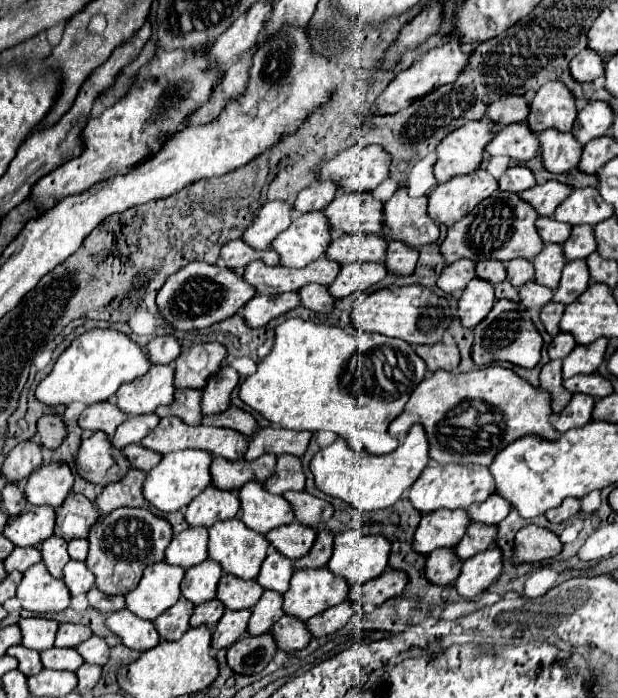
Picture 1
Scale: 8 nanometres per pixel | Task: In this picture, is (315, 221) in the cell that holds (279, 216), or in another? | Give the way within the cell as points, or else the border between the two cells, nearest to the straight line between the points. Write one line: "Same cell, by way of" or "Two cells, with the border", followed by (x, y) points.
Two cells, with the border (270, 248), (271, 243), (275, 240), (275, 237), (278, 237), (283, 231), (285, 231), (285, 229), (287, 229), (287, 227), (289, 227), (294, 215)

